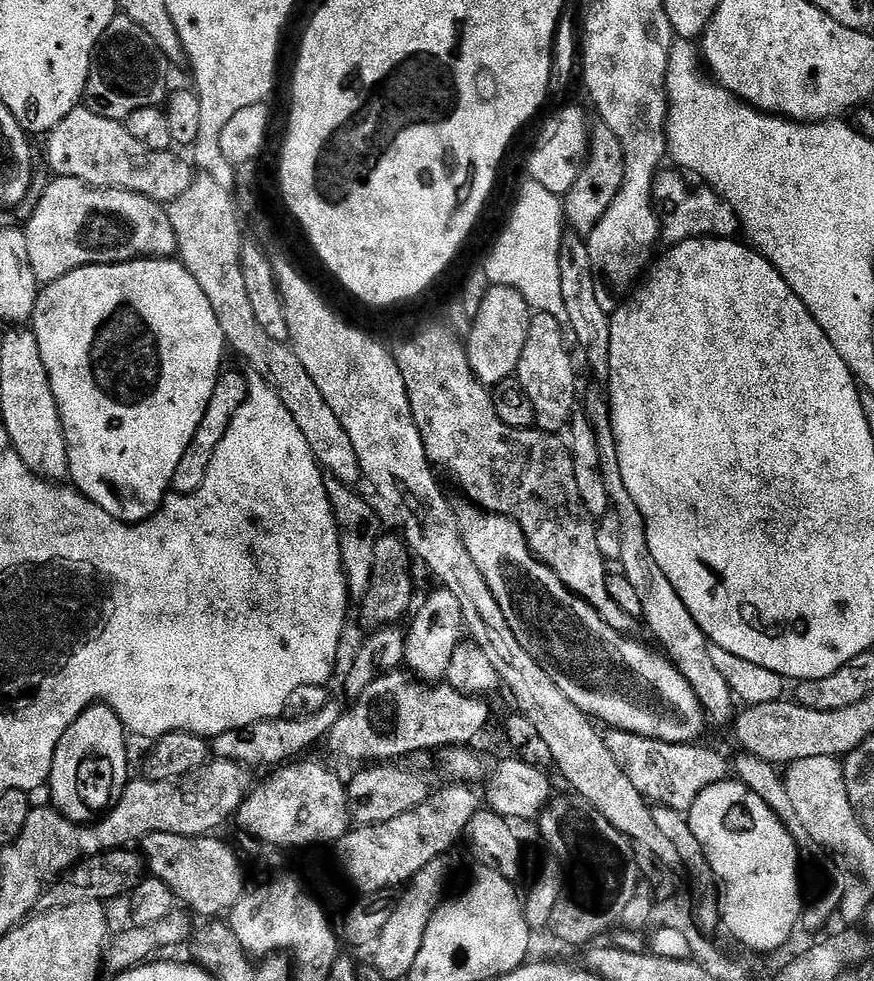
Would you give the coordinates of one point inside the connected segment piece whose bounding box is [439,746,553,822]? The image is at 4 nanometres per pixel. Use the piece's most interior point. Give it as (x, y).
(519, 791)

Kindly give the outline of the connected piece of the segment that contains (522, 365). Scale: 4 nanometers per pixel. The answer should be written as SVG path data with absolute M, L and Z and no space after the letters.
M536 312L530 322L530 334L526 334L526 346L516 367L515 379L519 380L522 390L526 390L534 406L535 427L542 432L563 433L577 411L576 368L572 365L571 354L558 318L549 312Z

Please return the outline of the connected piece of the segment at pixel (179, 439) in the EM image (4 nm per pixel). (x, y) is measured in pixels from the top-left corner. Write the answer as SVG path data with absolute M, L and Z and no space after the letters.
M145 258L121 264L86 266L58 278L53 284L41 287L30 321L30 331L36 336L38 350L41 351L42 362L45 363L46 374L49 375L58 414L64 427L71 483L82 495L93 500L116 520L122 520L125 524L139 524L141 520L148 519L169 495L174 470L178 470L178 462L182 462L186 446L192 444L194 434L206 414L210 394L214 394L214 386L220 380L225 367L226 341L222 326L218 326L218 317L214 315L206 294L202 294L202 286L194 282L192 275L176 258Z

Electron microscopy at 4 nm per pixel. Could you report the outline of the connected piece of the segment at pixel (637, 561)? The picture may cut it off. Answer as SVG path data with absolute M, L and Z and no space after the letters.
M592 393L586 400L584 415L595 432L595 442L598 443L598 458L601 463L602 478L605 479L605 489L612 514L618 518L621 527L621 555L619 565L621 573L627 581L633 584L633 589L642 605L642 620L646 622L653 636L660 642L663 653L679 670L688 682L705 715L720 726L731 725L738 715L738 701L726 678L715 669L709 652L709 639L701 630L693 616L686 609L670 583L662 573L649 548L649 538L646 537L645 519L638 510L637 503L630 497L622 478L621 464L618 462L616 432L612 426L611 407L600 393Z

